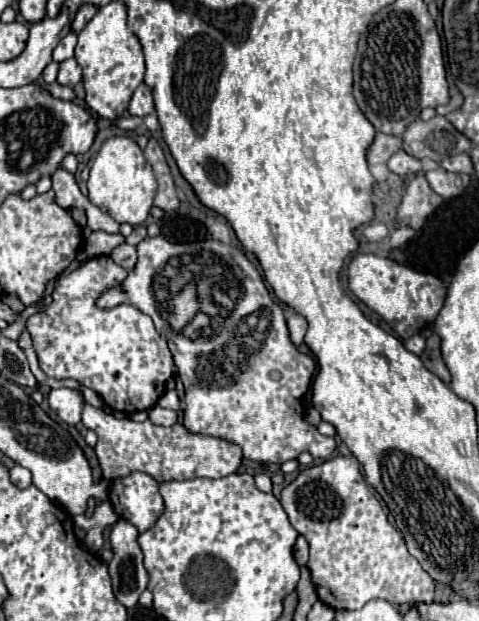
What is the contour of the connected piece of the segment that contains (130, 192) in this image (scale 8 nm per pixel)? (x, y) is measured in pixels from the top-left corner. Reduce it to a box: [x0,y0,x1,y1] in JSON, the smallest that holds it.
[87,137,157,227]

